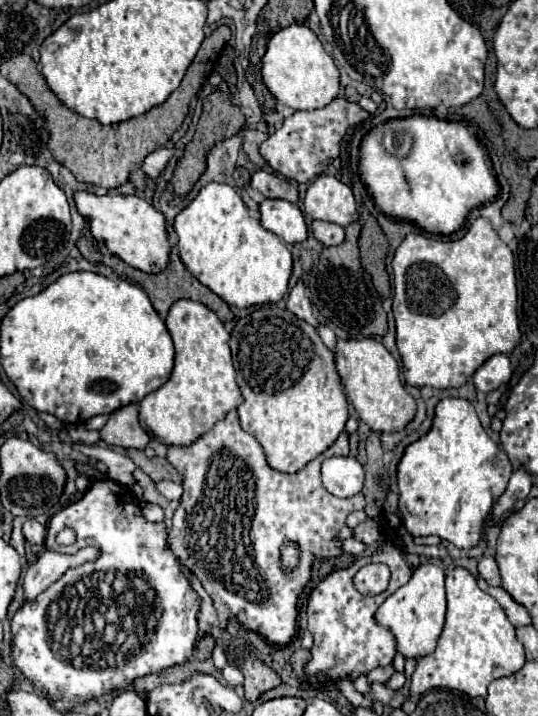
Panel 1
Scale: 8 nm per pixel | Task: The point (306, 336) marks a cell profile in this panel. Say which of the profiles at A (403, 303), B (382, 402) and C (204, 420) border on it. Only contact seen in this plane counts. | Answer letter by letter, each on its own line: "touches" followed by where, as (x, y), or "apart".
A: apart
B: touches (340, 379)
C: touches (235, 372)

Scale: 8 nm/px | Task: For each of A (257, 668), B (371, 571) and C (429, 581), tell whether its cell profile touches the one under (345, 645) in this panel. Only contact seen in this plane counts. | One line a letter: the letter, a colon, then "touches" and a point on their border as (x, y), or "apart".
A: apart
B: touches (377, 592)
C: touches (382, 603)

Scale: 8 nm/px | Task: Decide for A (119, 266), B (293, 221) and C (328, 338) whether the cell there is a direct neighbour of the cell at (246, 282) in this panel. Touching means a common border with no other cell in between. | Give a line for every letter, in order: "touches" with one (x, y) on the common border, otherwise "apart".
A: touches (199, 280)
B: touches (272, 231)
C: apart

